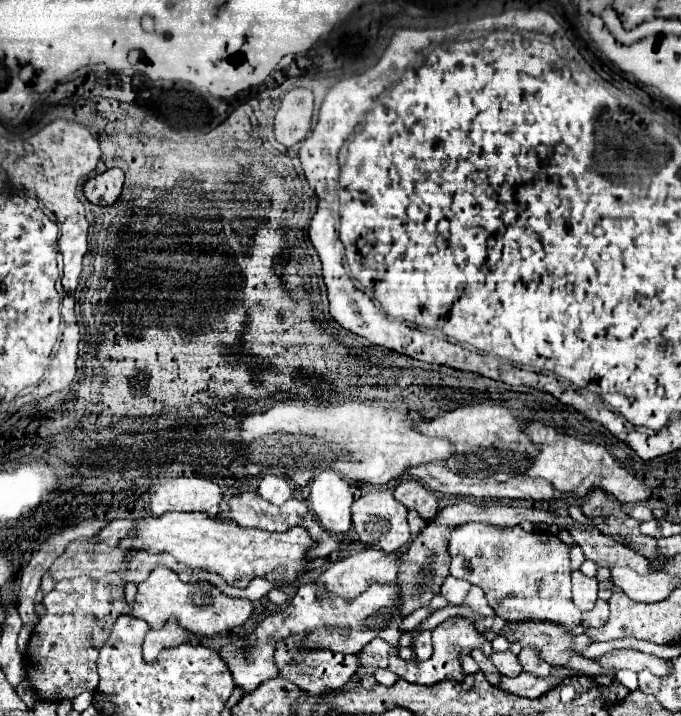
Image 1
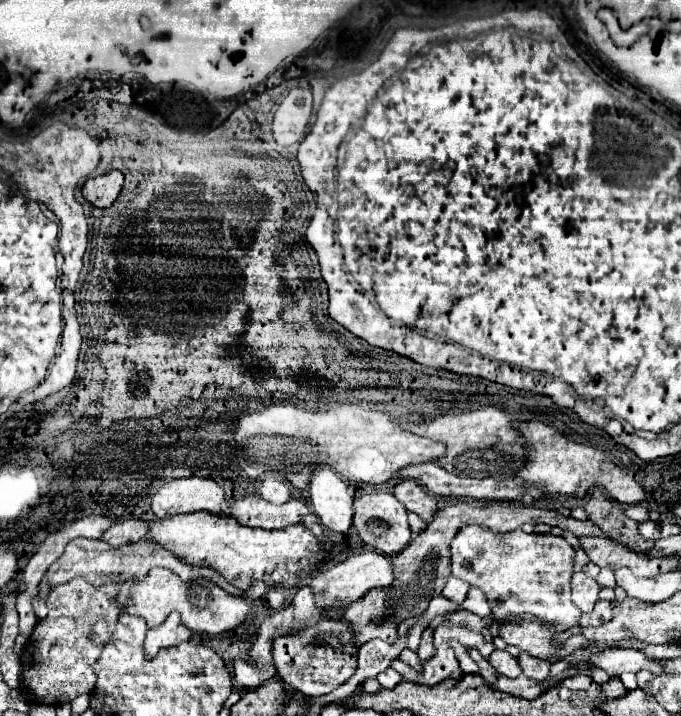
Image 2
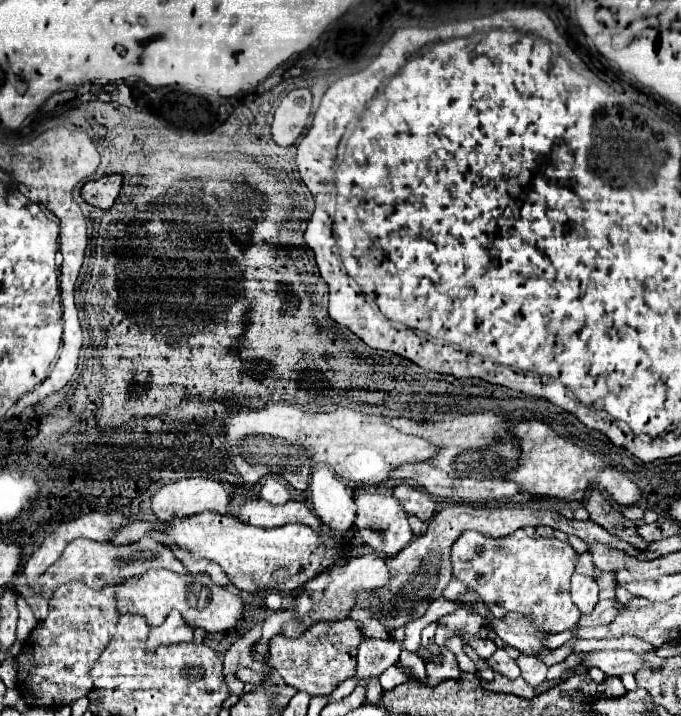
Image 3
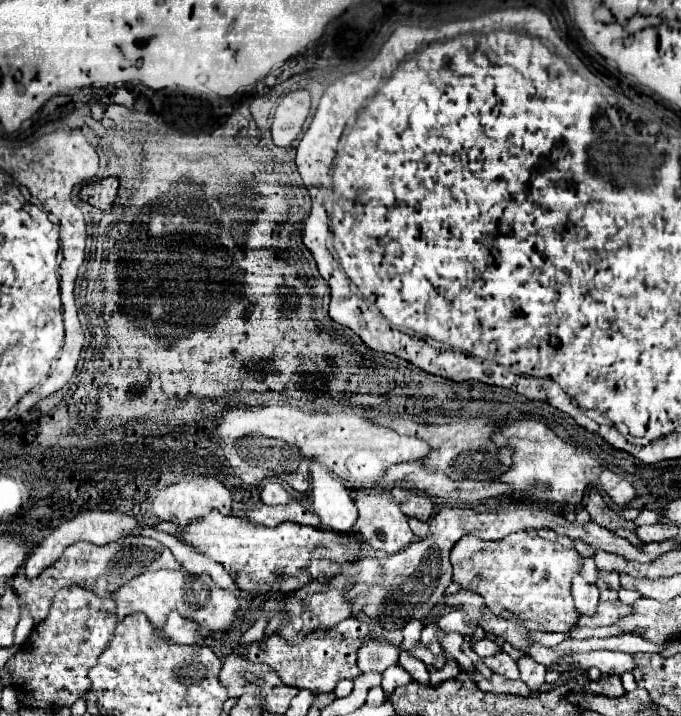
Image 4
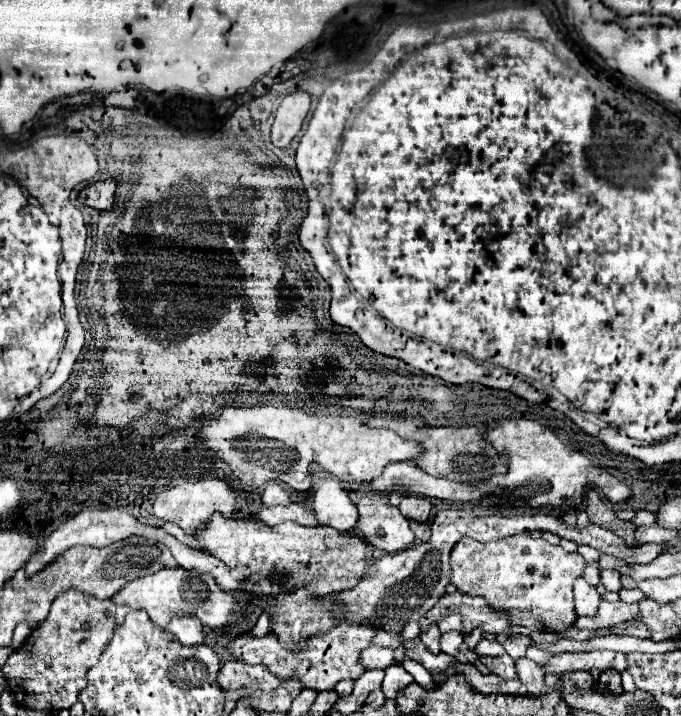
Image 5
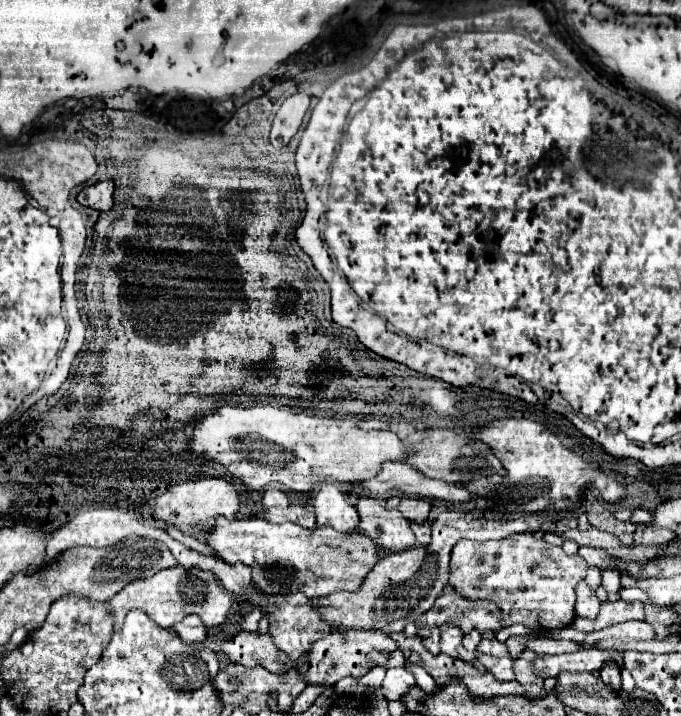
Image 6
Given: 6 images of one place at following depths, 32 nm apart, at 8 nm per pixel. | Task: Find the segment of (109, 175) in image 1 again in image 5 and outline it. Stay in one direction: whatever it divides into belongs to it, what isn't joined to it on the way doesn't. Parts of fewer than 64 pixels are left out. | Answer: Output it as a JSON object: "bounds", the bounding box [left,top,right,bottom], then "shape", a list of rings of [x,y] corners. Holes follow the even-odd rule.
{"bounds":[78,178,118,210],"shape":[[[114,178],[88,184],[86,188],[80,190],[78,200],[82,204],[92,206],[92,208],[98,208],[98,210],[110,210],[112,208],[112,202],[114,202],[116,186],[118,186],[118,182]]]}

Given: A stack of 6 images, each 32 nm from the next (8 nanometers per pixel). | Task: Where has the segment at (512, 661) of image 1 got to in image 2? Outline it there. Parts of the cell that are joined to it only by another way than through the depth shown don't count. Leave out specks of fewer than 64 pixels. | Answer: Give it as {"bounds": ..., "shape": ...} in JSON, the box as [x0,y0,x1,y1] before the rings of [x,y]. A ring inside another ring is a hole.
{"bounds":[488,650,522,678],"shape":[[[496,650],[496,652],[492,652],[490,658],[488,658],[488,662],[490,662],[500,674],[504,674],[504,676],[508,676],[508,678],[516,678],[516,676],[522,674],[522,668],[520,668],[518,660],[516,660],[512,654],[508,654],[506,650]]]}

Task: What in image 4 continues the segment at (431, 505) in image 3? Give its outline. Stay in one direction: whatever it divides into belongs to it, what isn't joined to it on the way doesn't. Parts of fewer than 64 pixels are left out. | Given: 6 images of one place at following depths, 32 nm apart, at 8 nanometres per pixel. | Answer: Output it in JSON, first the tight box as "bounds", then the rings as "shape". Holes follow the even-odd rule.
{"bounds":[392,488,434,522],"shape":[[[394,488],[392,498],[400,504],[400,508],[404,510],[406,516],[414,516],[422,522],[426,522],[432,516],[434,502],[424,492],[410,490],[410,488]]]}

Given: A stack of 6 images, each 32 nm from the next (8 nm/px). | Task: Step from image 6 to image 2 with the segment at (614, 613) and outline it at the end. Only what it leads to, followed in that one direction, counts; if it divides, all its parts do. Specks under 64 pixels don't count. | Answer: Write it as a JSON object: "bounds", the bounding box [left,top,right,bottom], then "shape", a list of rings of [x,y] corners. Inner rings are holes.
{"bounds":[580,600,612,626],"shape":[[[598,600],[592,612],[582,614],[580,626],[602,626],[602,624],[606,624],[610,620],[610,616],[612,616],[610,602],[608,600]]]}

